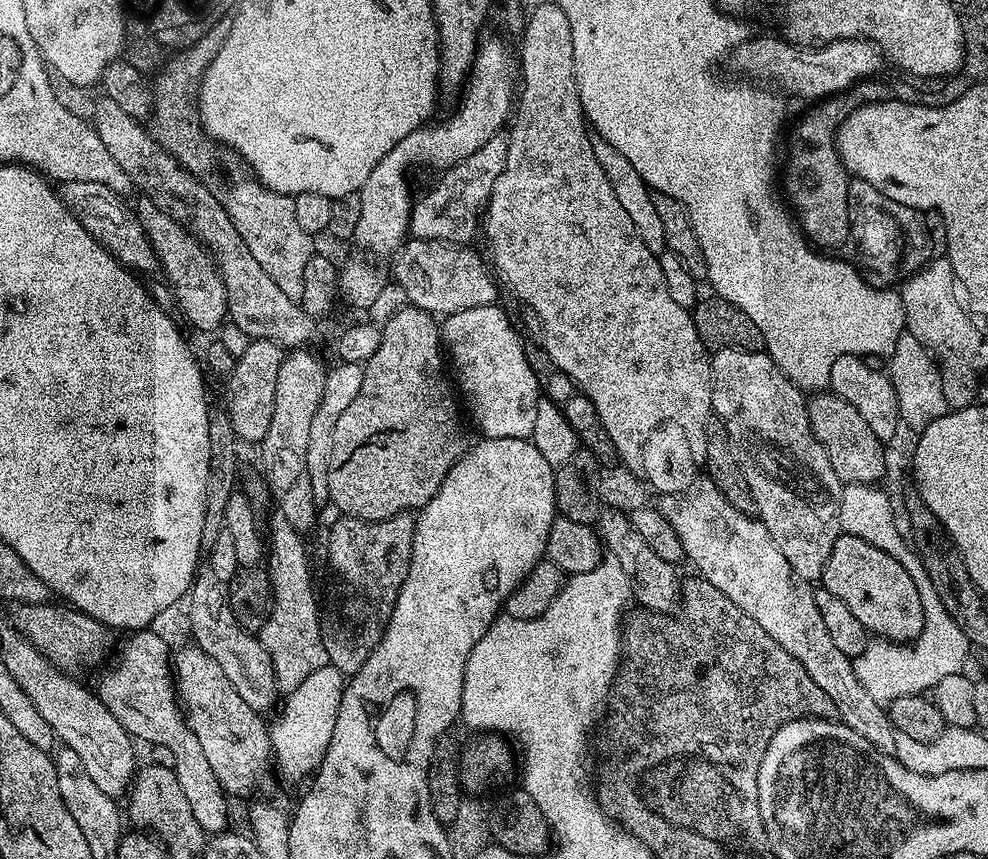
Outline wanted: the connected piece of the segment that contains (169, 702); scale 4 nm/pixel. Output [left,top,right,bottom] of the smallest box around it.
[94,630,230,834]

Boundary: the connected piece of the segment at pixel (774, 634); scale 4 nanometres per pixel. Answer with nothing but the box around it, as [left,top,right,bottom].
[658,478,894,753]

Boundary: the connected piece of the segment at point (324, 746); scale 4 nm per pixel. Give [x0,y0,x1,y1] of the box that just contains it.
[269,664,345,780]

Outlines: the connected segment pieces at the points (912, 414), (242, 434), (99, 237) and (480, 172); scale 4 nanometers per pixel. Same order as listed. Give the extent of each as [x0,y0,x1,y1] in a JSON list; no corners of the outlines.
[[886,330,950,434],[223,340,285,445],[58,182,158,273],[410,134,508,245]]

